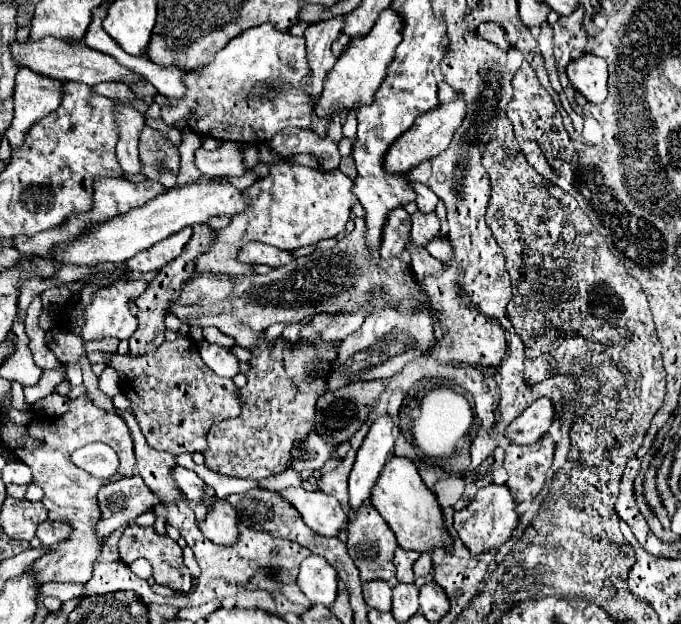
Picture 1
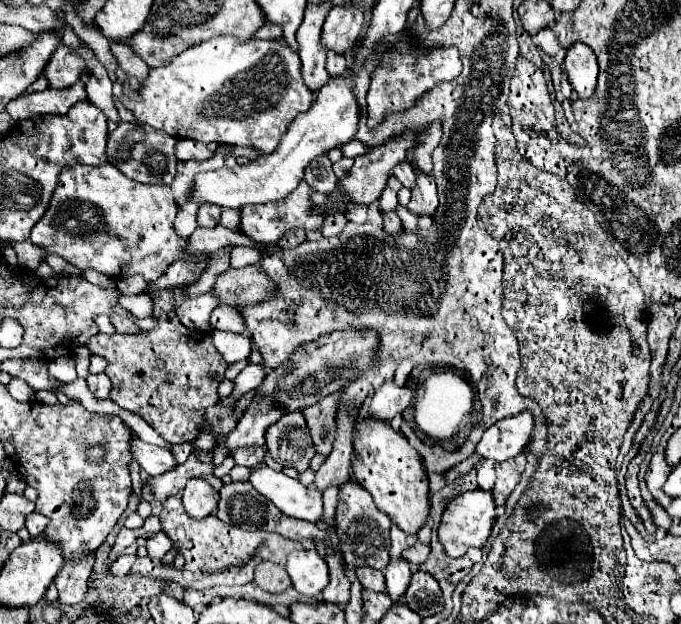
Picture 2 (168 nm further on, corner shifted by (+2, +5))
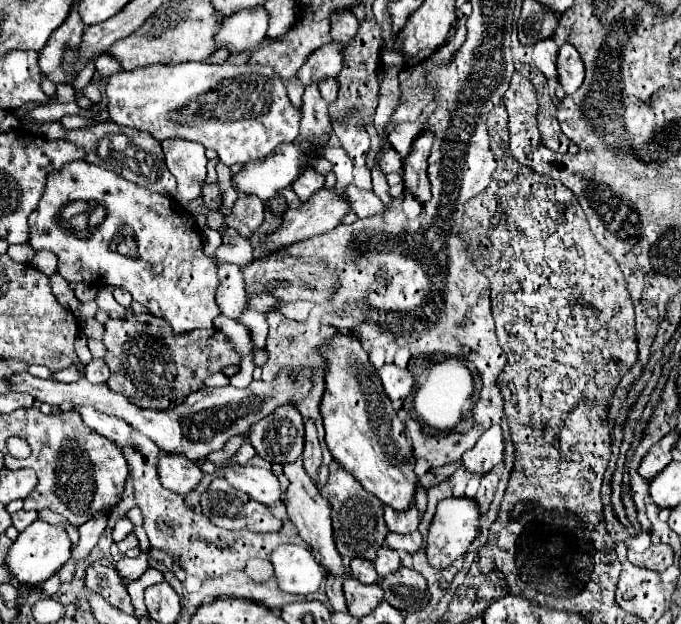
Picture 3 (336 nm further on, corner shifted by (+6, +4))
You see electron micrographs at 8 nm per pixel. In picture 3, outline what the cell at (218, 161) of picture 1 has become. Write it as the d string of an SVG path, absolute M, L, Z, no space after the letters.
M181 138L163 140L161 146L165 152L165 164L177 181L175 200L187 208L187 204L201 194L207 178L205 148Z

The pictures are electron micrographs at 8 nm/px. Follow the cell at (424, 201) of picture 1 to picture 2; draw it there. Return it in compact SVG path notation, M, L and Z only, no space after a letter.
M409 161L399 163L399 165L393 169L393 175L395 175L395 177L403 183L403 187L407 187L407 189L413 189L415 183L417 183L417 175L413 173L413 167L411 167Z

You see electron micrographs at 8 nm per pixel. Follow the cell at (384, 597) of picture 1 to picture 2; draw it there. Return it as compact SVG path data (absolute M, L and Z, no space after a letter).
M357 567L357 579L361 581L363 589L375 591L375 593L385 593L385 577L381 571L371 569L371 567Z

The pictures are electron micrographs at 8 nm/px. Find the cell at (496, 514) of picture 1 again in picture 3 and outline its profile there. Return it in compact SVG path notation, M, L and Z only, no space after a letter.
M467 498L441 500L441 504L437 504L437 512L433 516L433 522L431 522L429 534L427 534L427 562L429 562L429 566L433 566L437 570L447 568L459 556L463 556L479 532L477 524L479 524L479 512L477 512L477 504L473 504L473 500L467 500Z

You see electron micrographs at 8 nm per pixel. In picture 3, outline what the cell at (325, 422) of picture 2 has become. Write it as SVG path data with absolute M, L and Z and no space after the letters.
M305 422L305 450L303 450L303 466L305 472L311 476L311 480L317 484L317 470L321 466L321 446L317 440L315 424Z

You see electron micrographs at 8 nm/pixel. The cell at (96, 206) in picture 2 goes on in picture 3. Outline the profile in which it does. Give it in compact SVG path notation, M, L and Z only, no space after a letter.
M77 160L77 162L69 162L61 172L51 172L47 176L47 184L45 184L45 192L35 208L35 212L29 216L29 226L31 226L31 238L29 238L29 244L31 248L37 252L37 250L51 250L57 258L59 258L59 268L57 272L67 280L67 282L85 282L85 284L95 284L95 286L113 286L113 288L123 288L127 290L135 302L139 302L141 306L149 308L149 312L153 316L159 316L159 318L165 318L173 332L177 334L185 334L185 332L193 332L197 328L213 328L213 318L219 314L219 306L215 304L215 292L217 292L217 286L219 286L219 278L217 278L217 264L201 250L203 248L203 236L201 236L201 230L197 228L195 230L195 222L191 218L191 214L181 206L181 214L177 210L177 204L173 198L169 196L161 196L157 192L149 192L101 166L95 166L95 164L89 164L85 160Z

